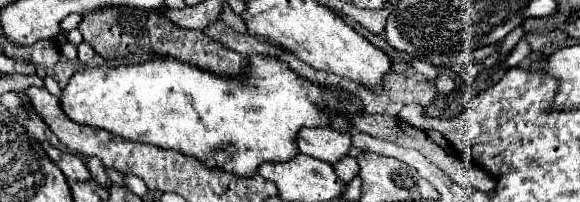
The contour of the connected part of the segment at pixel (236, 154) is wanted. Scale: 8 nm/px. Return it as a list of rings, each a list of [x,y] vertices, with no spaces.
[[[255,55],[255,57],[247,57],[249,63],[247,63],[247,75],[245,79],[219,79],[219,75],[211,75],[207,71],[199,71],[197,67],[191,67],[187,63],[181,63],[177,59],[149,59],[149,61],[143,61],[143,63],[137,63],[137,65],[119,65],[119,67],[87,67],[83,71],[77,71],[73,73],[73,77],[69,79],[67,87],[63,89],[63,95],[59,99],[61,107],[63,107],[63,113],[67,117],[71,117],[71,121],[79,123],[79,125],[89,125],[89,127],[95,127],[95,129],[107,129],[109,133],[115,133],[123,139],[131,139],[131,141],[143,141],[143,143],[149,143],[149,145],[155,145],[155,147],[161,147],[161,149],[175,149],[175,151],[181,151],[183,155],[187,157],[199,157],[201,163],[209,169],[213,167],[221,167],[223,171],[229,171],[229,173],[235,173],[239,177],[251,177],[255,173],[255,169],[265,163],[265,161],[287,161],[291,157],[297,155],[297,133],[303,129],[303,127],[325,127],[327,125],[327,115],[321,111],[321,105],[327,105],[335,111],[339,111],[341,115],[345,115],[347,119],[351,119],[357,111],[361,111],[361,103],[351,99],[347,93],[339,93],[339,91],[329,91],[329,89],[323,89],[321,85],[317,83],[311,83],[303,77],[299,77],[297,73],[293,73],[287,63],[275,59],[275,57],[263,57],[263,55]]]

